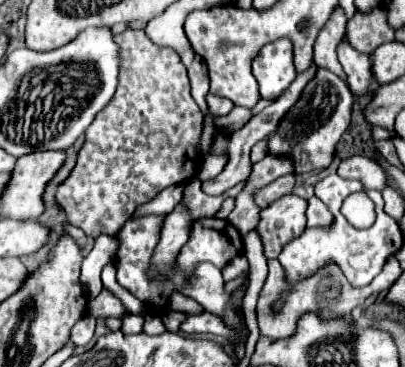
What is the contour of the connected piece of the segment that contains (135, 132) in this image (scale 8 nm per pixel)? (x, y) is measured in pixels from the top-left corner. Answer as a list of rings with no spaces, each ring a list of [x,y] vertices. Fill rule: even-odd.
[[[127,29],[115,35],[121,47],[121,73],[119,85],[111,103],[97,115],[91,127],[85,131],[85,145],[79,151],[79,159],[71,177],[59,187],[57,201],[67,211],[69,221],[83,229],[89,237],[117,235],[125,219],[129,219],[139,205],[149,203],[157,193],[169,185],[187,183],[195,177],[201,165],[199,137],[201,137],[201,109],[191,97],[191,85],[187,69],[179,59],[179,53],[169,47],[155,45],[145,31]]]

